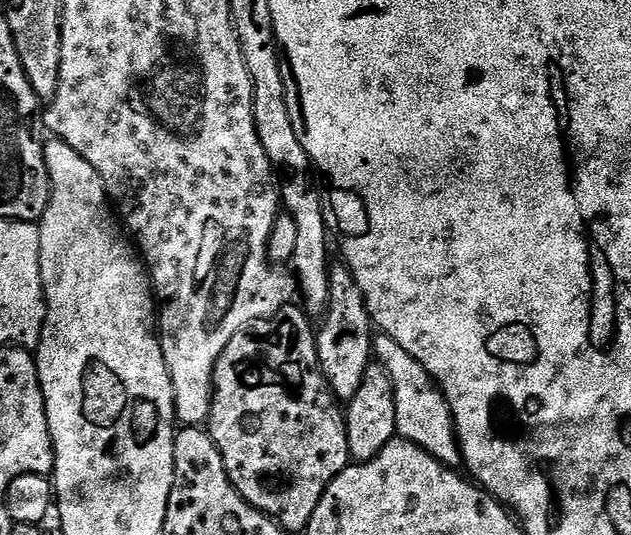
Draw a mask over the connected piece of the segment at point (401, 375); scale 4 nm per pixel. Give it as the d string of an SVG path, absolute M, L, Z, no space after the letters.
M381 334L375 335L373 355L392 378L398 436L420 446L441 464L461 465L462 451L458 449L458 434L454 430L454 415L450 412L450 403L446 401L442 389L430 377L428 370L424 370L424 366L420 366L420 362L416 362L416 358L412 358L412 354L408 354L408 350L400 346L400 342Z

